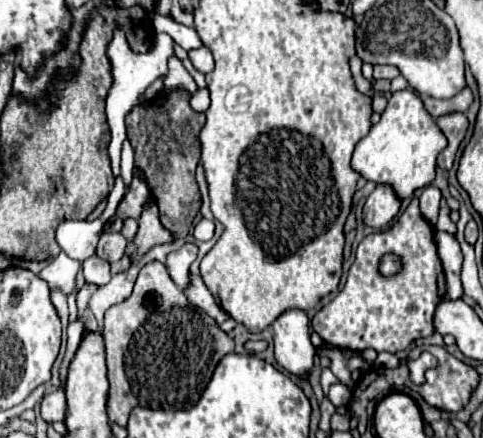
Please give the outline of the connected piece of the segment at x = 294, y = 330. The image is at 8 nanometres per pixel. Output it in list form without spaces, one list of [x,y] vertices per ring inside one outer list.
[[[300,309],[286,311],[274,325],[274,353],[278,365],[298,379],[308,379],[314,367],[316,347],[310,343],[308,317]]]

